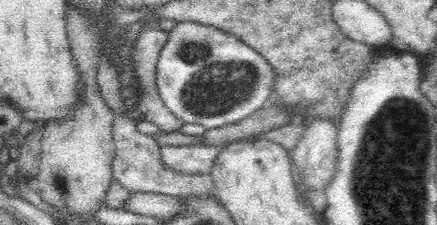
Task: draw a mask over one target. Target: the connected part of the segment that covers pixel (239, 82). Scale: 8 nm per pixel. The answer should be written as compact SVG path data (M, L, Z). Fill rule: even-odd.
M194 21L177 22L169 31L156 68L157 91L168 111L184 124L198 124L206 130L238 123L267 106L272 98L274 78L268 60L248 44L231 33Z

